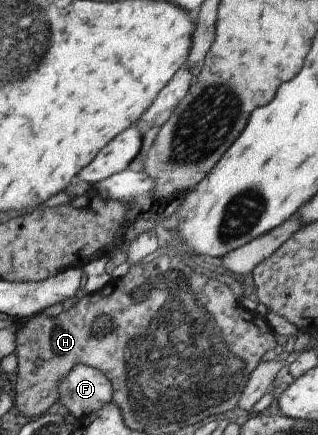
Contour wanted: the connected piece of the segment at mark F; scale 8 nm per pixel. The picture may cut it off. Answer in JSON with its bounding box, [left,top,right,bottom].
[58,364,112,417]

